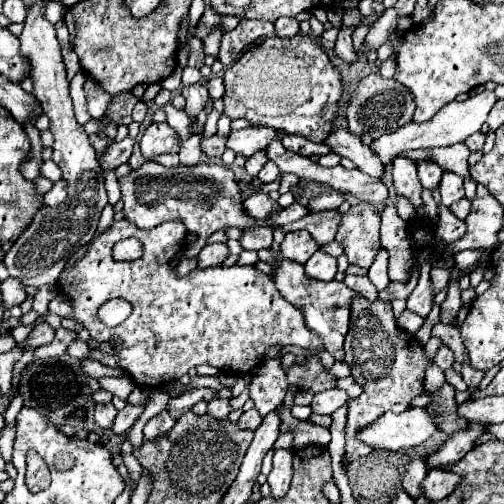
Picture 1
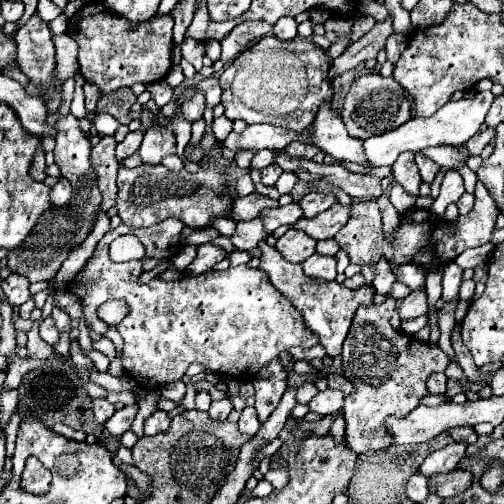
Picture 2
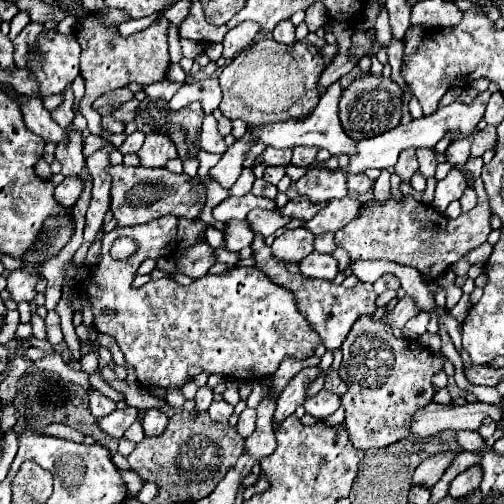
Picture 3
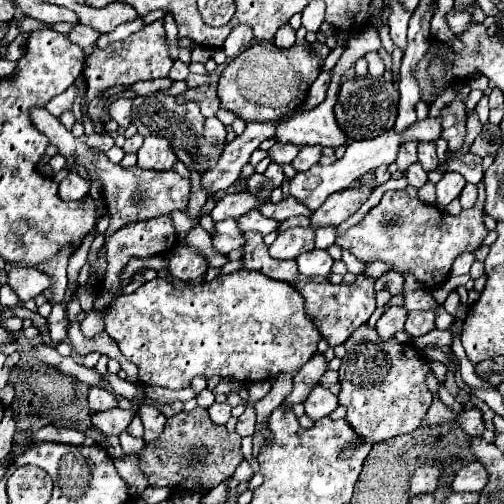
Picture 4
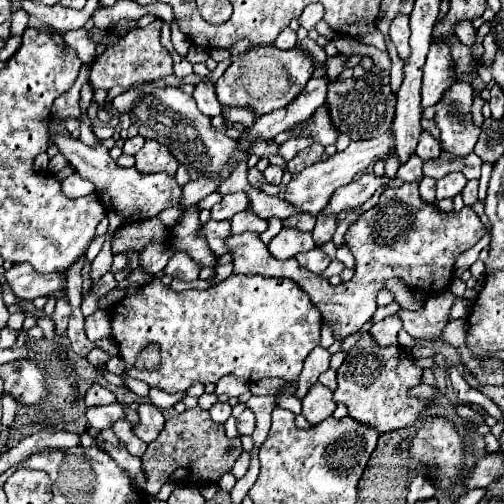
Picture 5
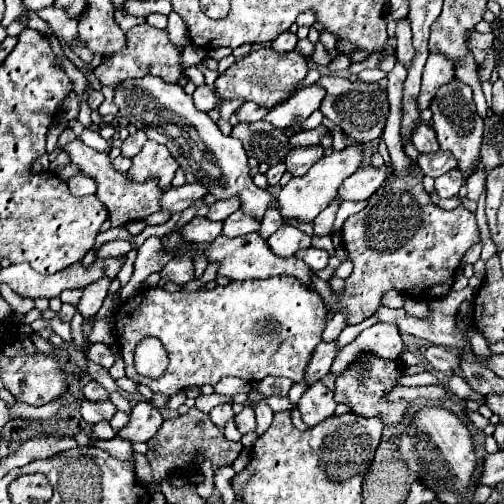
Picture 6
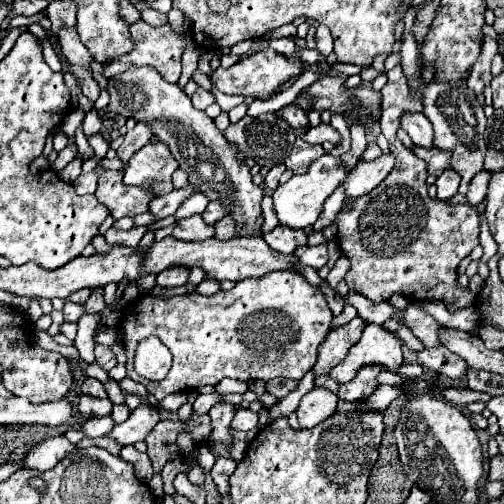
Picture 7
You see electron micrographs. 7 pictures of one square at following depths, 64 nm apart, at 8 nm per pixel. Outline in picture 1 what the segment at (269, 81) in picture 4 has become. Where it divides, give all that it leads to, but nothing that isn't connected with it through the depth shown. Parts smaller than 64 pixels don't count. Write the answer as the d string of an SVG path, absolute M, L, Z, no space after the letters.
M314 36L266 38L240 56L224 74L224 114L232 120L246 118L250 124L270 126L288 134L300 134L322 142L332 130L336 102L342 94L340 72Z

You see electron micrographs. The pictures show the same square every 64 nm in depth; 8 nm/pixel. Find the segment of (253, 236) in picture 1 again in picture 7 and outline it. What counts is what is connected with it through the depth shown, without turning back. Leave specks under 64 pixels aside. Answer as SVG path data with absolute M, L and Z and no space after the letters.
M198 214L180 218L172 230L172 238L186 240L186 242L196 242L196 240L206 240L214 236L214 228L208 226Z

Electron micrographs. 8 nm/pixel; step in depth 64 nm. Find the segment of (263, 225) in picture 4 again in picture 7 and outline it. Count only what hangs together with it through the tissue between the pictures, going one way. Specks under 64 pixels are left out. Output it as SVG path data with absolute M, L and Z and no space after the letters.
M224 216L222 220L218 220L216 224L214 224L214 238L216 240L228 240L228 238L232 238L234 236L234 220L230 218L230 216Z

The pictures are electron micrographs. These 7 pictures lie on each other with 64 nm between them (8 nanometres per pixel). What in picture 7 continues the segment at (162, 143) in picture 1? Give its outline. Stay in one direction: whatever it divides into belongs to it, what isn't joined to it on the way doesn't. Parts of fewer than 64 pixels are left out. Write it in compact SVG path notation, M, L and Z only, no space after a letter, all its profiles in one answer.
M148 142L130 158L128 170L124 172L124 184L152 188L154 196L166 196L174 190L172 174L176 168L176 158L168 152L166 144Z

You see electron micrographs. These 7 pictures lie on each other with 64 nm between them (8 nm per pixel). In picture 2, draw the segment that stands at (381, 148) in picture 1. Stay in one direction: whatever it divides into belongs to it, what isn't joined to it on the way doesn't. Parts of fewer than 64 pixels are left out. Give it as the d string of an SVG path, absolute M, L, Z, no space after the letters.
M478 92L474 98L470 100L450 100L448 104L444 104L436 114L432 114L430 118L410 118L408 122L404 122L402 126L398 126L396 130L384 132L380 136L372 136L368 140L364 140L364 152L366 152L366 160L378 168L378 166L392 166L396 162L396 158L410 150L410 152L420 152L424 148L430 146L458 146L470 140L472 134L478 132L480 124L484 122L484 116L490 108L494 100L492 92Z

